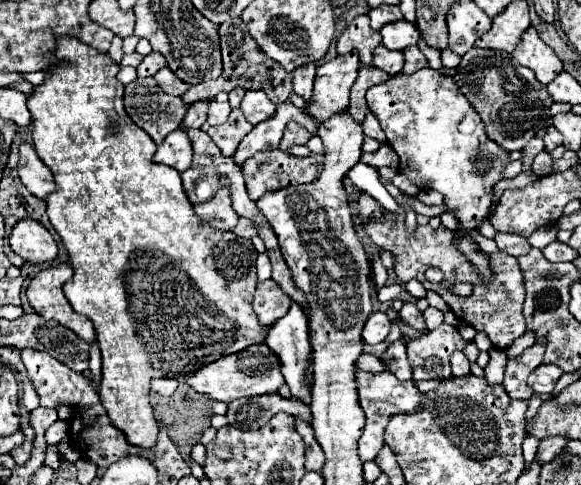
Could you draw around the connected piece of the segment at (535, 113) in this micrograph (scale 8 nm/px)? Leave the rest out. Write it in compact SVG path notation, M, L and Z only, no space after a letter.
M472 47L462 55L454 75L460 91L486 123L486 135L506 151L520 151L538 129L550 125L550 93L540 85L534 73L522 67L510 53Z

